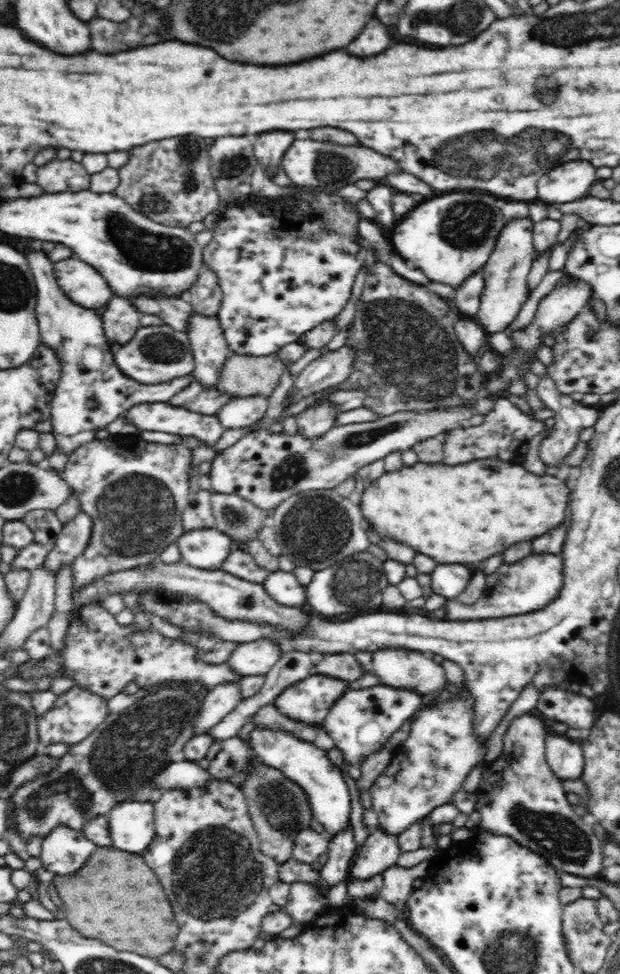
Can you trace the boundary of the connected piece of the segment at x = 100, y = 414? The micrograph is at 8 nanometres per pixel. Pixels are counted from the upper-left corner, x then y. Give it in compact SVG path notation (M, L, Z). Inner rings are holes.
M32 252L32 254L28 254L28 264L30 264L32 274L36 278L36 290L38 290L35 313L39 322L41 343L54 349L60 357L62 368L62 375L51 400L51 433L56 440L57 450L69 455L78 445L93 440L98 430L106 429L110 422L114 422L132 406L149 401L169 402L174 395L178 395L184 387L195 380L193 374L188 374L188 376L172 378L172 380L160 384L149 385L138 383L121 374L120 370L116 368L116 363L113 362L114 353L111 350L111 342L104 333L102 317L96 313L95 309L84 308L72 302L68 295L62 292L59 284L56 284L56 278L54 278L54 268L52 268L54 264L48 260L48 256L44 256L42 252Z

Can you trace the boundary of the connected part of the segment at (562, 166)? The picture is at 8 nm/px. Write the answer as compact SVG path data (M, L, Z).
M584 160L557 164L537 182L537 199L549 207L584 199L590 186L598 181L596 169Z

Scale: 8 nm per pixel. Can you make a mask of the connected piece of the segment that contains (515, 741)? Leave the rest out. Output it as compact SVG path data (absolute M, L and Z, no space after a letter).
M532 713L510 721L503 736L502 756L492 762L482 776L482 784L474 800L481 816L480 827L494 835L512 837L517 843L543 856L553 867L582 876L600 878L603 864L603 839L598 837L586 818L576 813L576 805L568 802L562 781L550 768L545 757L548 722Z

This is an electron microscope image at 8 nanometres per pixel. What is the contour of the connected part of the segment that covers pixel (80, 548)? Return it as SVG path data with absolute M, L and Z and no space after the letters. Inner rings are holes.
M81 510L70 522L63 525L61 534L50 547L48 557L42 566L56 576L64 564L72 564L88 547L92 527L91 516Z

